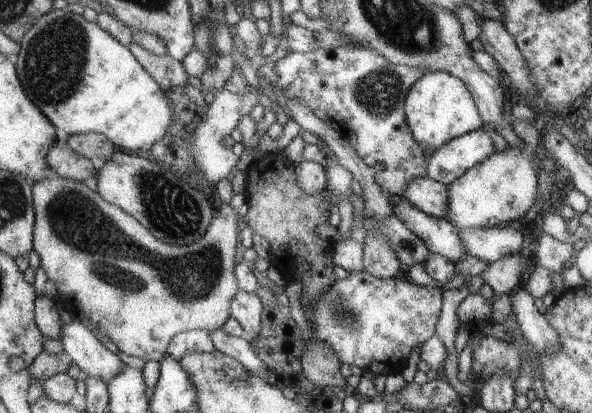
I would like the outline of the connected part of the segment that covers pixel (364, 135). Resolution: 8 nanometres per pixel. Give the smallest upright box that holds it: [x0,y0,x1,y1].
[269,45,428,195]

